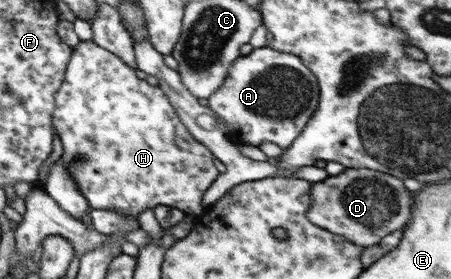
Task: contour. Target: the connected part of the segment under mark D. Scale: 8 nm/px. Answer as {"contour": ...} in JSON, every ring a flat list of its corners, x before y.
{"contour":[[345,168,336,176,327,175,322,182,311,184,312,206,308,208,308,221,360,248,372,247,412,222,414,199,415,193,406,189,404,181,391,174]]}

